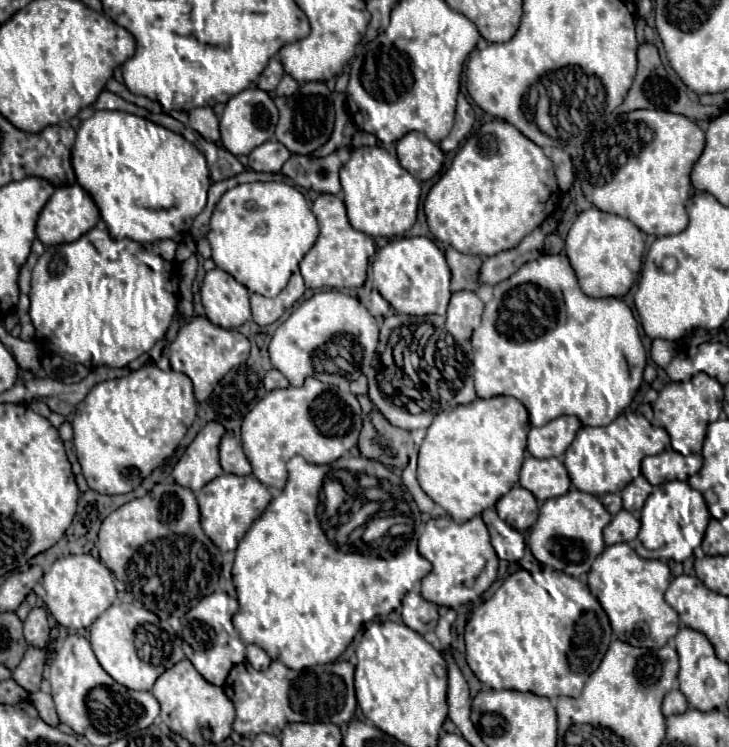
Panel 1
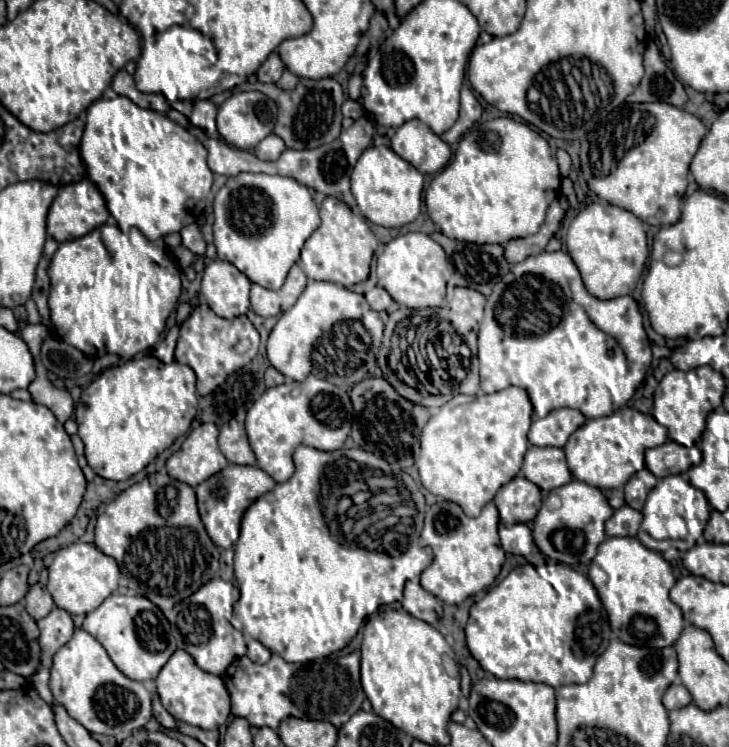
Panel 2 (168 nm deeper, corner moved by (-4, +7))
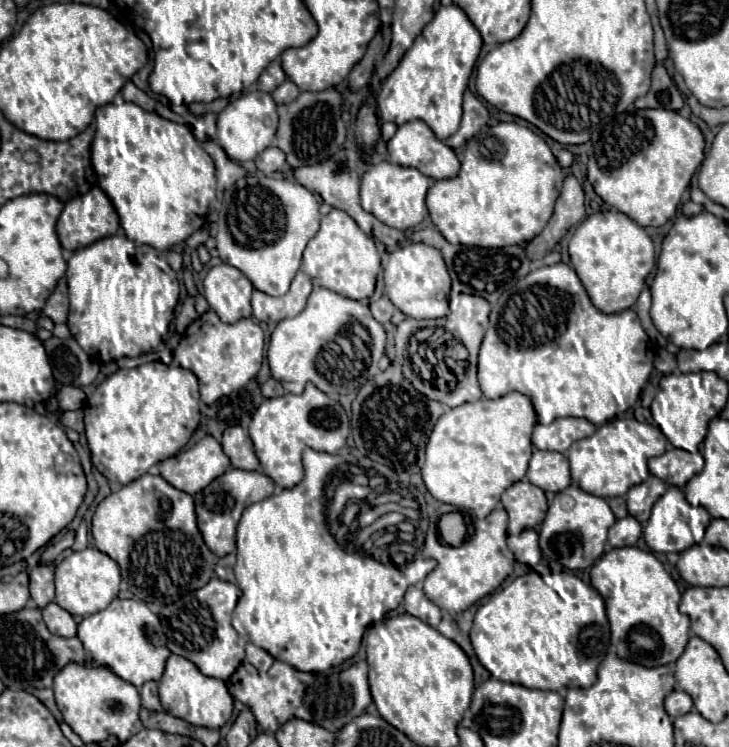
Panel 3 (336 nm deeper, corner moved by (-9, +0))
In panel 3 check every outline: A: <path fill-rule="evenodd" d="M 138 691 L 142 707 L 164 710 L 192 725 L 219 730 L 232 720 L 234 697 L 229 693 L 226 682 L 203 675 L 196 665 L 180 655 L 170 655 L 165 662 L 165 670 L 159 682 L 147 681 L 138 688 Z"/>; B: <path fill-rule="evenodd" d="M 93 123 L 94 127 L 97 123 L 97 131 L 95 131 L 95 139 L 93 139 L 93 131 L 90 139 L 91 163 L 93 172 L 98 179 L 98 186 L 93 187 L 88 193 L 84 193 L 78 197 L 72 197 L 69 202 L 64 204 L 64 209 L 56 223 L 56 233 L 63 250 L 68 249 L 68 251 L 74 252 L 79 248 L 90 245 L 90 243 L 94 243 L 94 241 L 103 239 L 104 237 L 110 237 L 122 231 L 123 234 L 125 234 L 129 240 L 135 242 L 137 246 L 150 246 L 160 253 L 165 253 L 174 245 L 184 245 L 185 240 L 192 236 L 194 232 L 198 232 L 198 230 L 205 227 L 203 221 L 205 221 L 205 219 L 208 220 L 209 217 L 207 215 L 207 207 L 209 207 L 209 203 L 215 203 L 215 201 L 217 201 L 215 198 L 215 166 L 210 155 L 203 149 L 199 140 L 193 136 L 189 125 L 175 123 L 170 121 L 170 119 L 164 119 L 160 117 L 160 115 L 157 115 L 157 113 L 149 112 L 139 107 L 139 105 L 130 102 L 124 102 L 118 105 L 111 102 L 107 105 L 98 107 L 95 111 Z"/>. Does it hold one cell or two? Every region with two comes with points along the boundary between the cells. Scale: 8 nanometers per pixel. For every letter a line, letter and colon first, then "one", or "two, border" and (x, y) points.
A: two, border (158, 682), (157, 695), (162, 709)
B: two, border (98, 186), (111, 201), (118, 216), (121, 230)

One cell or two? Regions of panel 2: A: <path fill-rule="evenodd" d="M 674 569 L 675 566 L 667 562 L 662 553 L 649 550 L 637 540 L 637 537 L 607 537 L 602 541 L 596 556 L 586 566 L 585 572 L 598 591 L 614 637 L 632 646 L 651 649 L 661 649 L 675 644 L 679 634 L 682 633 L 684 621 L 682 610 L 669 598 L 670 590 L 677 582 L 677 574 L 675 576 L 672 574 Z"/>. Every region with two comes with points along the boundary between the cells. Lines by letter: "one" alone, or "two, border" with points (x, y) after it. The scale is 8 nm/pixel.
A: one

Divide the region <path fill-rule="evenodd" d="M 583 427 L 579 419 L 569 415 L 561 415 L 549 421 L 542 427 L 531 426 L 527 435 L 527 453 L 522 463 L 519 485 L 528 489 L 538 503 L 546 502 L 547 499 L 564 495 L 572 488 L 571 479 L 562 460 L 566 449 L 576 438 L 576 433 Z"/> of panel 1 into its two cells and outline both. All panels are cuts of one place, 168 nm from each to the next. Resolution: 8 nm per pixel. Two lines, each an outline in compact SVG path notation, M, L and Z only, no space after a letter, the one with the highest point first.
M561 415L542 427L531 426L527 435L527 453L538 459L563 458L566 449L583 427L579 419Z
M528 454L522 463L519 485L528 489L538 503L564 495L572 488L570 476L561 458L538 459Z

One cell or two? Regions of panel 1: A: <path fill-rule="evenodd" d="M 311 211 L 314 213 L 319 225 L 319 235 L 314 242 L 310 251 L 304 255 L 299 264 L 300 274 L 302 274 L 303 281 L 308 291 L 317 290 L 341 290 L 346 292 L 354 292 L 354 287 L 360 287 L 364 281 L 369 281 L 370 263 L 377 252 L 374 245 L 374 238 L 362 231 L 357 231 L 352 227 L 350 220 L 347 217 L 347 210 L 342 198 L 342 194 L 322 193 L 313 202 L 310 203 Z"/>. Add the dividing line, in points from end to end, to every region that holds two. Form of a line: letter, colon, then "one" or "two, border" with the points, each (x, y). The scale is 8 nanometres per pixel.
A: one

